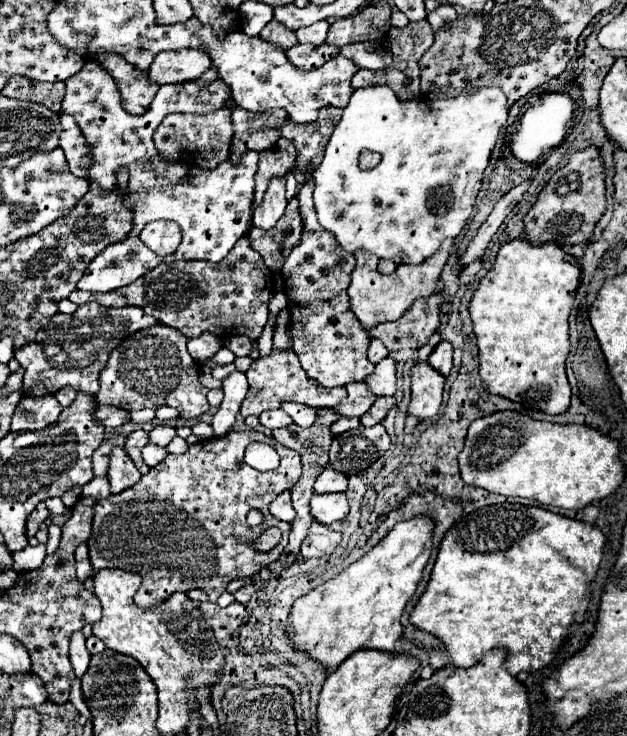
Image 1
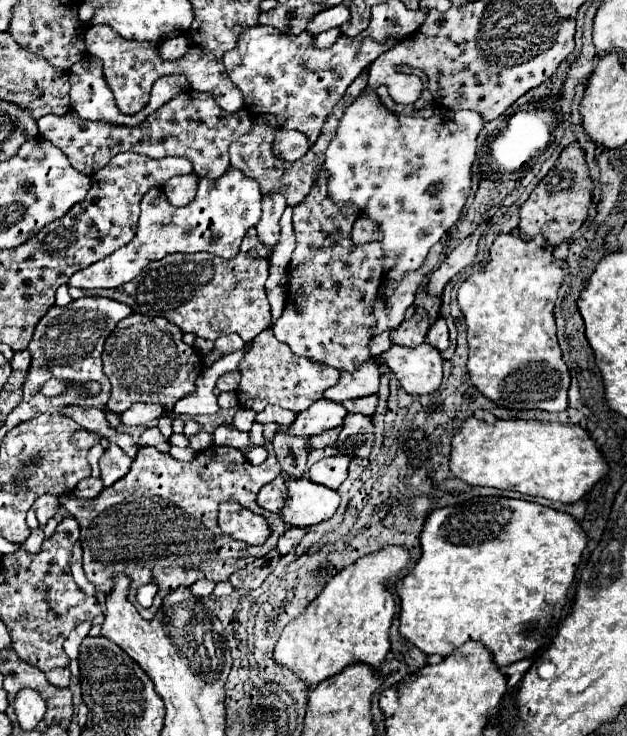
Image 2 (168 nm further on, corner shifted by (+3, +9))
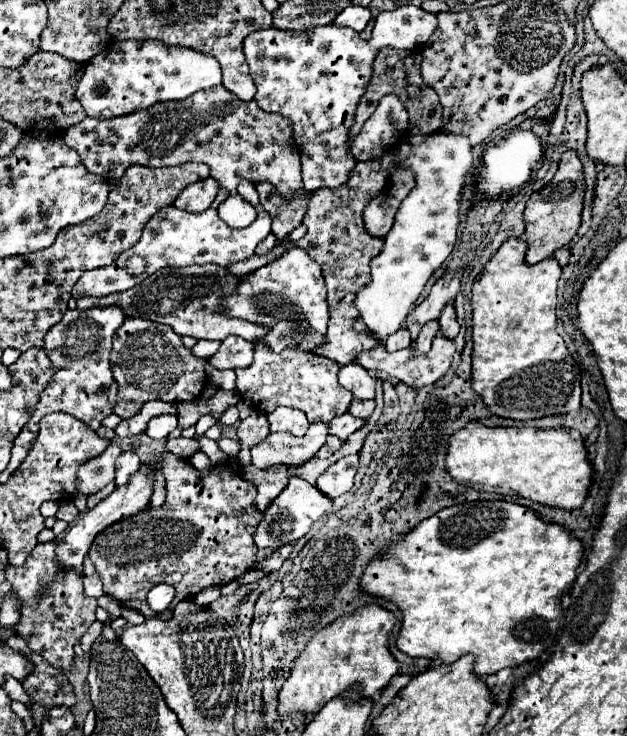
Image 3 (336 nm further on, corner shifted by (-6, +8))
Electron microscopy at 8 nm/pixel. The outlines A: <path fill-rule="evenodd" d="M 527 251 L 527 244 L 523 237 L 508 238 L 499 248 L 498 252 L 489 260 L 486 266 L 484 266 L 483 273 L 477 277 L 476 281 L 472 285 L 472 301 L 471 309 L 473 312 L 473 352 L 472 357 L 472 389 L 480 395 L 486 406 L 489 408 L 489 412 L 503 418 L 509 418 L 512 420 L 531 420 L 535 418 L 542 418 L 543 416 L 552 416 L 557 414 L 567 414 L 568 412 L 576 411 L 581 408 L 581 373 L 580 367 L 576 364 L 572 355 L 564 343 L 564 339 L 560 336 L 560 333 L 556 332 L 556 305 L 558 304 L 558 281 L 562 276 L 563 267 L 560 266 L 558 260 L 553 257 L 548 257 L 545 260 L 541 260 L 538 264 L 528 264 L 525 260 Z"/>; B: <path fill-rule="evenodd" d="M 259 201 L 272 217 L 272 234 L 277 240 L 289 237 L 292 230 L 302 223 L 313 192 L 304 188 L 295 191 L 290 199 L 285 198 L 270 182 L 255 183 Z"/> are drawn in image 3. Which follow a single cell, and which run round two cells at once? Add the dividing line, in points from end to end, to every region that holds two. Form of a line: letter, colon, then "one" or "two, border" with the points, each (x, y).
A: one
B: one

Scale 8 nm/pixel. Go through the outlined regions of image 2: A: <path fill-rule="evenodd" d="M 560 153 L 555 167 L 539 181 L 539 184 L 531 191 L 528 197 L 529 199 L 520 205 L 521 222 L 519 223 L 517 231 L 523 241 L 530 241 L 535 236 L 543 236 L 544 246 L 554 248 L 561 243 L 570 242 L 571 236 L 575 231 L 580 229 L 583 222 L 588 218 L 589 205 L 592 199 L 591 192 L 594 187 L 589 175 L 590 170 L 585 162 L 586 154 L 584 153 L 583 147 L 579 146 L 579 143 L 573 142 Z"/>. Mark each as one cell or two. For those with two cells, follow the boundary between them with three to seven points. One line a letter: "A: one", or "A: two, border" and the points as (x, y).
A: one

